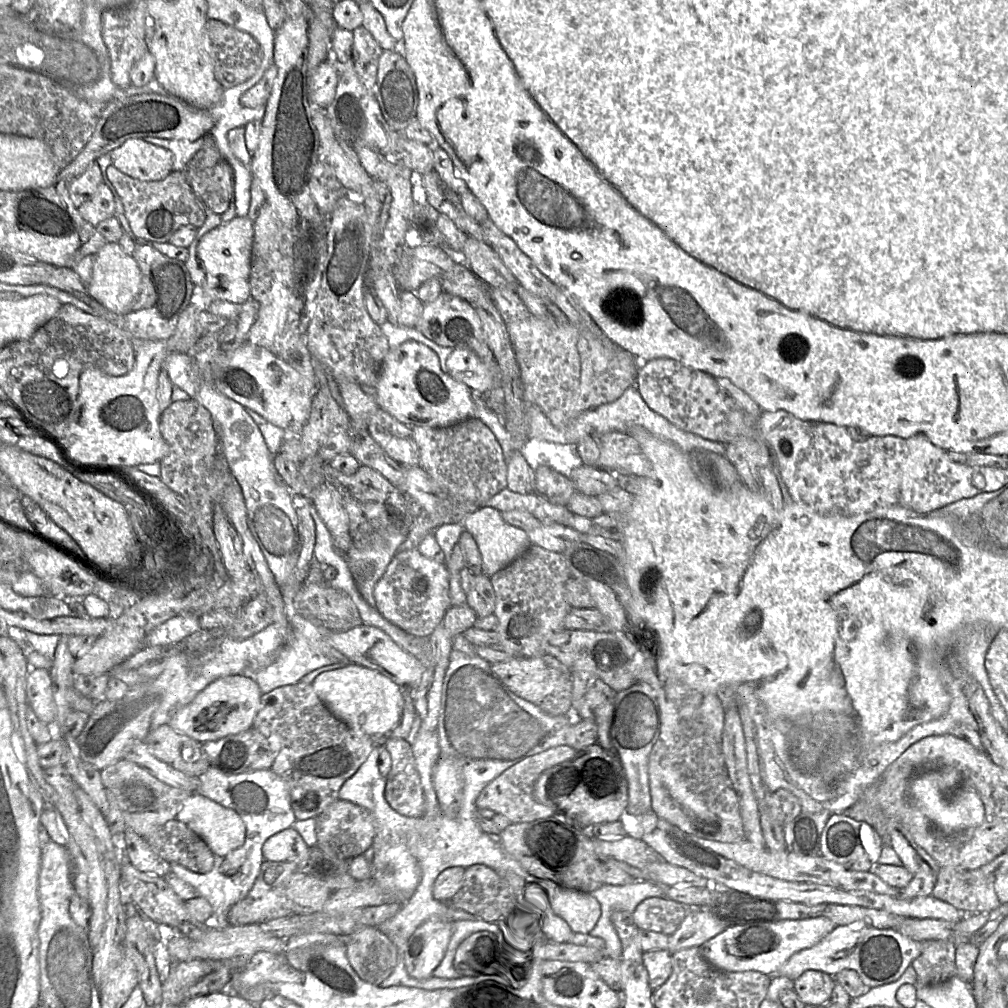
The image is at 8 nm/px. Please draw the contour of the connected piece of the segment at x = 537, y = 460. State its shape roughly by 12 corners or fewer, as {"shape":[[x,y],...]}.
{"shape":[[532,438],[521,448],[528,465],[569,476],[583,464],[578,444]]}

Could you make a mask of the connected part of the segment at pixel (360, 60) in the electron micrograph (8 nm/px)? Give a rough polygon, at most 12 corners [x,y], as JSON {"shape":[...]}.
{"shape":[[362,25],[352,32],[354,68],[374,93],[383,49]]}

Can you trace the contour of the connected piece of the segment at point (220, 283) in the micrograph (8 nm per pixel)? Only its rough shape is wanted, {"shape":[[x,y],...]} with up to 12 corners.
{"shape":[[236,216],[206,234],[197,253],[206,281],[190,303],[243,304],[254,221]]}

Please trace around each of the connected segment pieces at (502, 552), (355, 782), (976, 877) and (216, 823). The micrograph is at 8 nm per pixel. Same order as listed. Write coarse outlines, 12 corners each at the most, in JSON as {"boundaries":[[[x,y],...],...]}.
{"boundaries":[[[484,506],[464,518],[492,576],[532,545],[527,533]],[[382,744],[373,748],[339,790],[339,799],[365,808],[375,818],[374,846],[387,843],[396,812],[385,798],[379,772]],[[940,867],[931,896],[966,913],[1002,904],[995,877]],[[198,793],[175,820],[215,855],[245,840],[240,816]]]}

